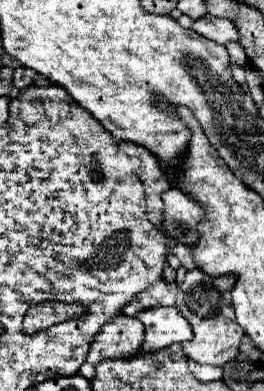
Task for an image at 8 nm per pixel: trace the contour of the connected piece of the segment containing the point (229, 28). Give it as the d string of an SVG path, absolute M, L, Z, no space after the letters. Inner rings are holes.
M203 16L193 22L193 30L217 44L227 44L233 40L239 40L237 26L231 20L225 18L215 18L215 16Z

